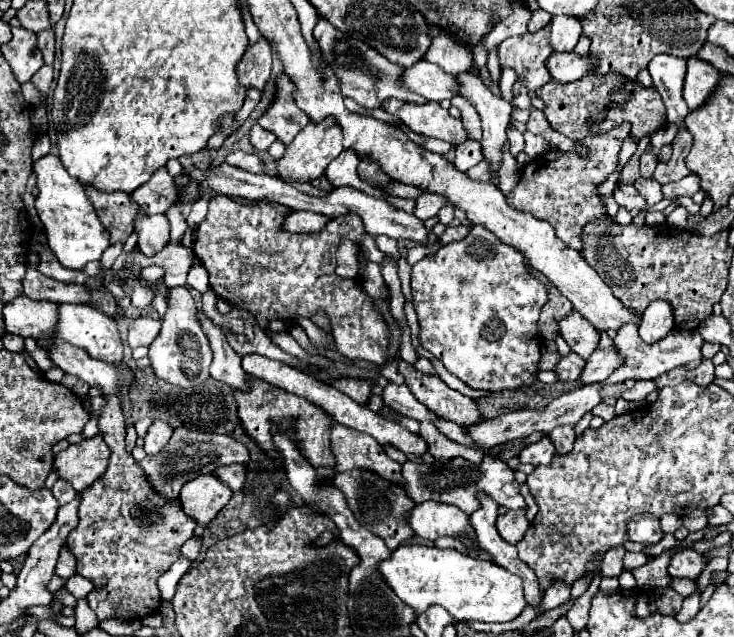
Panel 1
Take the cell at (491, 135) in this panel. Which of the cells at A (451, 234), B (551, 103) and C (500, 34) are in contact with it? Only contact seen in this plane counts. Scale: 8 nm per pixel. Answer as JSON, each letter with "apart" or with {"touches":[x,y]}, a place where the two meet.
{"A":"apart","B":"apart","C":"apart"}

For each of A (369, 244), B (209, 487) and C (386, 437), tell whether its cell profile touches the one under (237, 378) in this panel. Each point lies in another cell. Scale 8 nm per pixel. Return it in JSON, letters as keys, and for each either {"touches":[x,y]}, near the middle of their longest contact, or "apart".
{"A":"apart","B":"apart","C":{"touches":[242,367]}}

